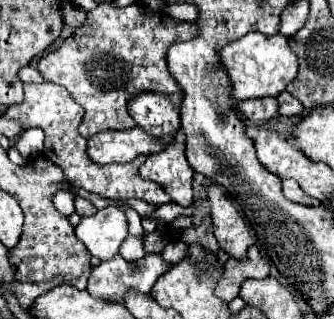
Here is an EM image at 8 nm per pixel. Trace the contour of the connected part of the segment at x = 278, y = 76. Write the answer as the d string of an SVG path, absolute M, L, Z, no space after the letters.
M248 33L242 39L236 39L222 47L220 61L232 83L232 99L258 99L258 97L276 97L286 89L288 83L296 77L296 55L288 49L288 39L280 33L268 37L262 33Z

